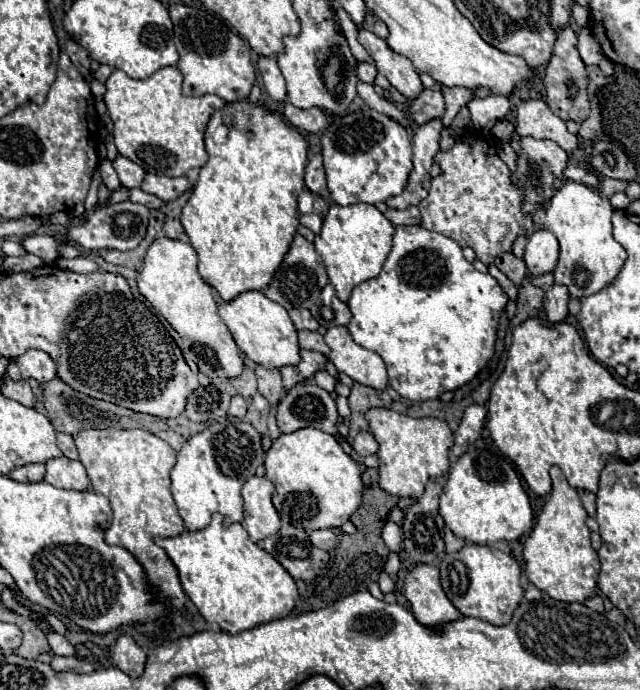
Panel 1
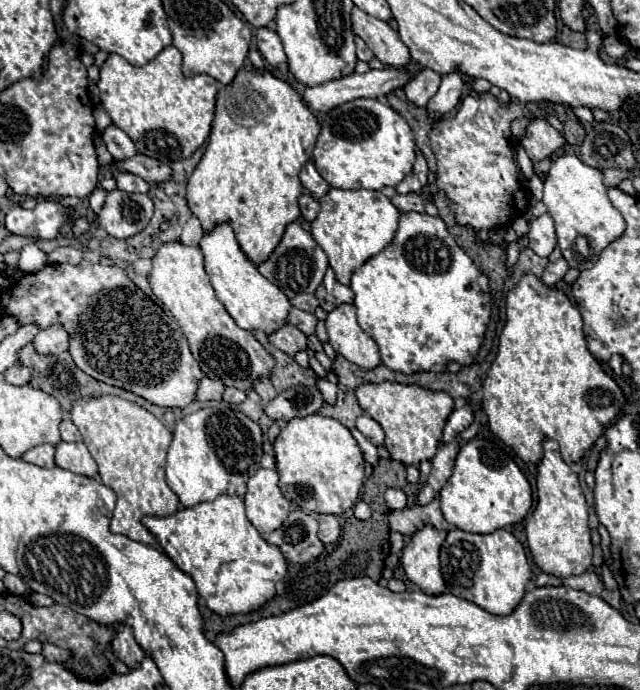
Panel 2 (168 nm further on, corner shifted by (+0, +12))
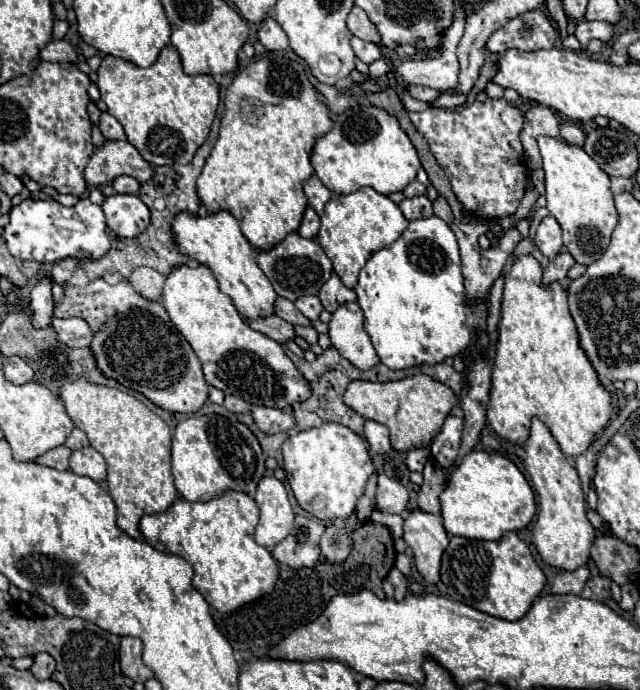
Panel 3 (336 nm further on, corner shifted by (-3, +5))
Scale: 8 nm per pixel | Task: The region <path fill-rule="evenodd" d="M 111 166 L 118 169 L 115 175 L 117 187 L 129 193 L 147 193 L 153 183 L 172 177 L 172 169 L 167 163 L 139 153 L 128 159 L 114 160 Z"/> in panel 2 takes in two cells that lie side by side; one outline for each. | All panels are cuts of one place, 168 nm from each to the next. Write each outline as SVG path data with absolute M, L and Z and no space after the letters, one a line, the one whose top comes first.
M139 153L128 159L114 160L111 166L117 168L118 172L130 172L130 174L140 176L151 185L165 182L172 177L172 169L167 163L159 162L158 159Z
M119 171L115 175L116 185L119 190L129 193L147 193L150 190L150 185L146 180L130 174L130 172Z

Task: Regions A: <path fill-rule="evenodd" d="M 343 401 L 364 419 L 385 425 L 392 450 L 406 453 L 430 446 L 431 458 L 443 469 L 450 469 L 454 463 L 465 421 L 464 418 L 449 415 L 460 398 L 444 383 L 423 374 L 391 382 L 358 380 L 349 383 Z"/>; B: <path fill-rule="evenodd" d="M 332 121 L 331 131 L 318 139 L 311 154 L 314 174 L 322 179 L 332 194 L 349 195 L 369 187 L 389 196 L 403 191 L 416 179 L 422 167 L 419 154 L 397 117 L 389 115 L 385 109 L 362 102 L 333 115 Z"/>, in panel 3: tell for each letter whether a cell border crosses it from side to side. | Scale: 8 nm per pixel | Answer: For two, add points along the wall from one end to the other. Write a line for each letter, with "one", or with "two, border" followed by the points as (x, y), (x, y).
A: two, border (449, 415), (442, 423), (440, 430), (430, 442), (430, 445)
B: one

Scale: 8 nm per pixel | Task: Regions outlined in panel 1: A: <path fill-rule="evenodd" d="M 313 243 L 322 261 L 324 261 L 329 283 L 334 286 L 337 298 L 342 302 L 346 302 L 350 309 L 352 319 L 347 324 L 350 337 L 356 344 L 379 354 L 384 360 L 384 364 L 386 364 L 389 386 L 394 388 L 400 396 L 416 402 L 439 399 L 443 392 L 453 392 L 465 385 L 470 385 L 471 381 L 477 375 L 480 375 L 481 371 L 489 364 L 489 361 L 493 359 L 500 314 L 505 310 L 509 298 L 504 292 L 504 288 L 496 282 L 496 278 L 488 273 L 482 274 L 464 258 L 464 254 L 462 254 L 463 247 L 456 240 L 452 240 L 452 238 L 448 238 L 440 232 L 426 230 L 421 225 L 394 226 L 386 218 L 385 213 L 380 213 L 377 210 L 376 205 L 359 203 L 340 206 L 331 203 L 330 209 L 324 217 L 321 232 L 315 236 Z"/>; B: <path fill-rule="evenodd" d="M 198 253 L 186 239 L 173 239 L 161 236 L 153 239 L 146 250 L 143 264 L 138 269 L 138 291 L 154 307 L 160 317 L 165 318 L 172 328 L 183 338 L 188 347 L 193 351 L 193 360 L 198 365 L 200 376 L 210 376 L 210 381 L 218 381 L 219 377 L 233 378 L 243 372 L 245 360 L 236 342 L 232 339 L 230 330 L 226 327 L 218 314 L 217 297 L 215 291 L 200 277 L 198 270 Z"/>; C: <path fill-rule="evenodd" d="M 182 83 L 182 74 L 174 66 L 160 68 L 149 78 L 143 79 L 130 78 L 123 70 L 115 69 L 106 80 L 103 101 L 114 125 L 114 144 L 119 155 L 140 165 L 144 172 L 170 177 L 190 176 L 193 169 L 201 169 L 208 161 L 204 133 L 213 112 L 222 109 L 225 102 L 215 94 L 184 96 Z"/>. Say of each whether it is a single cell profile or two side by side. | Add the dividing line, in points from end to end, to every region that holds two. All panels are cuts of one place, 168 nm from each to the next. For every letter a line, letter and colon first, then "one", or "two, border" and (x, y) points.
A: two, border (395, 226), (391, 248), (381, 270), (374, 277), (361, 281), (350, 292), (346, 302)
B: one
C: one

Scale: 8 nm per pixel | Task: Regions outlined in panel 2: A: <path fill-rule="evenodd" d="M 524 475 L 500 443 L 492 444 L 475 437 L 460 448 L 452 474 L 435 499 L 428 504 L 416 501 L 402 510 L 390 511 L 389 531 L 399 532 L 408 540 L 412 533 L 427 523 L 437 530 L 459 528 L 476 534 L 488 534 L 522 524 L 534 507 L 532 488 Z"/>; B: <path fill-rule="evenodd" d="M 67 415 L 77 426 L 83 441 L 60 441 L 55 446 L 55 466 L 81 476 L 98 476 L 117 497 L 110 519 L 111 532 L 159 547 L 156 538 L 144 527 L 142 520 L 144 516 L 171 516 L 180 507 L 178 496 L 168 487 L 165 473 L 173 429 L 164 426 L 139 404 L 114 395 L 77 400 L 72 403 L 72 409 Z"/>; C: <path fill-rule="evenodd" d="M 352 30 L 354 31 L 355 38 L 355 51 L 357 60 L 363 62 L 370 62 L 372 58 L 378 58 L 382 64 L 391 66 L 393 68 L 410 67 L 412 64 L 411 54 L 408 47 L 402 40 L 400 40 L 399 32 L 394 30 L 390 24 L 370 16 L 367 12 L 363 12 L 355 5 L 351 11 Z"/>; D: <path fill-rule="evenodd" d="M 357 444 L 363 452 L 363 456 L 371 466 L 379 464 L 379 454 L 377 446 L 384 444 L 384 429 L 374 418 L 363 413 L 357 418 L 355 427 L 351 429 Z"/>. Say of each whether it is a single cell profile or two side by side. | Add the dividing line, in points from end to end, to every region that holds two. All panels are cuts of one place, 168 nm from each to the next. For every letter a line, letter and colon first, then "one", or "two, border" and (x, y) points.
A: two, border (439, 495), (438, 504), (441, 514), (452, 527)
B: two, border (83, 441), (95, 463), (97, 475)
C: two, border (355, 36), (357, 35), (375, 56)
D: two, border (354, 427), (365, 436), (376, 447)

